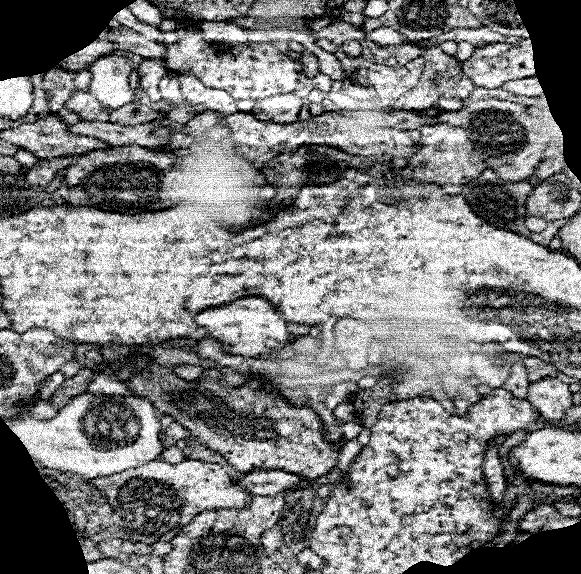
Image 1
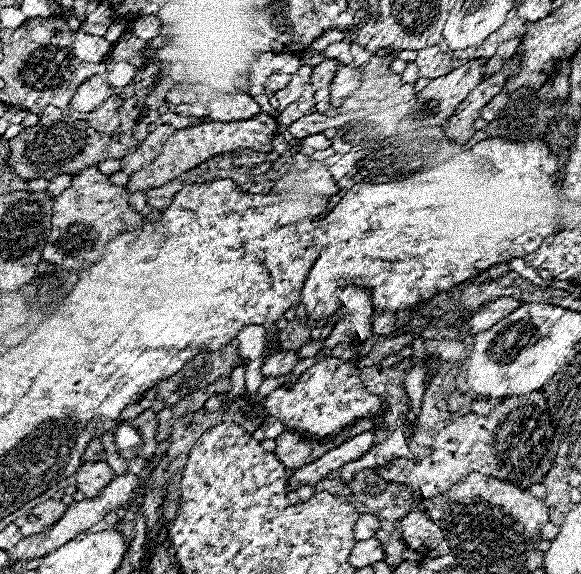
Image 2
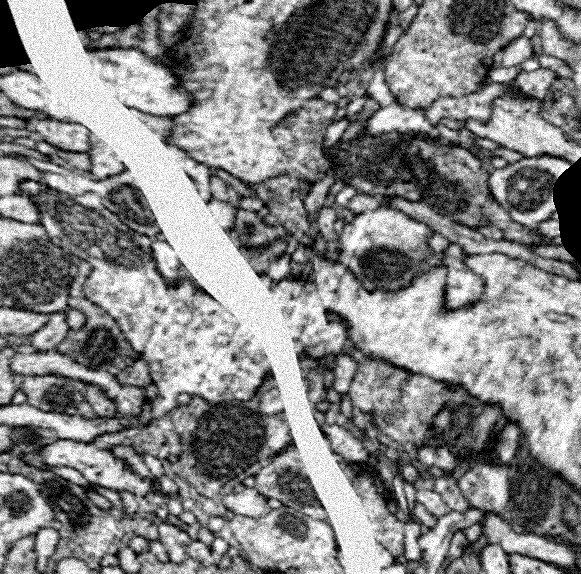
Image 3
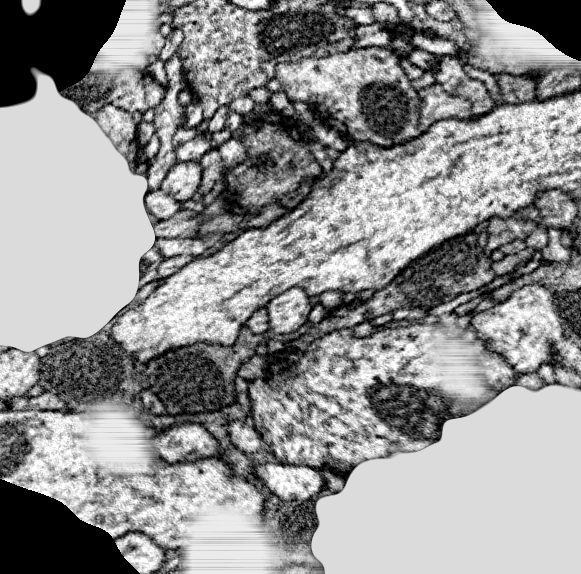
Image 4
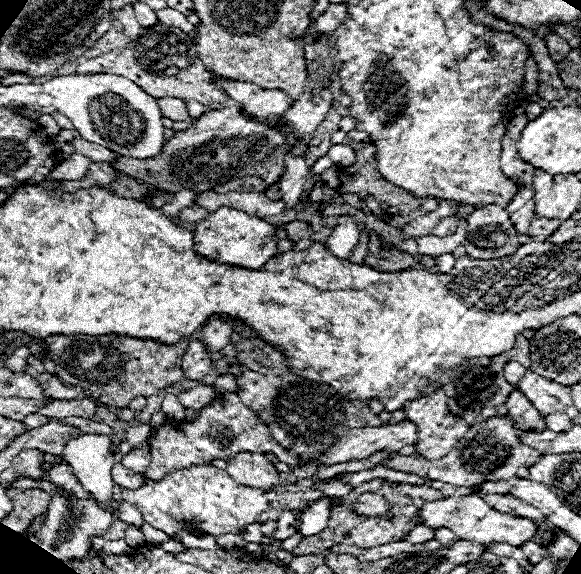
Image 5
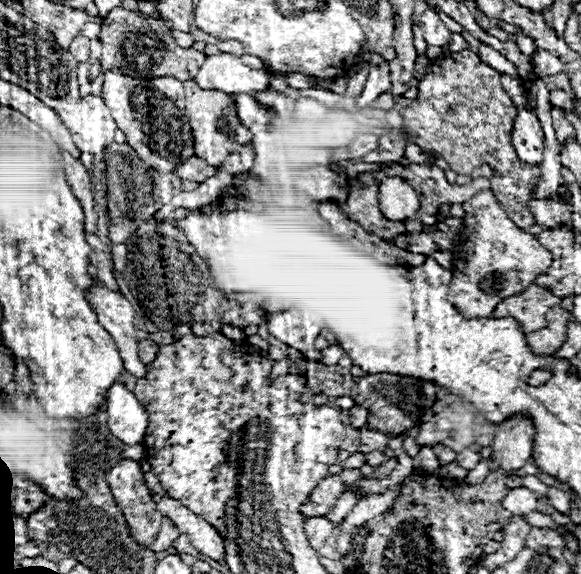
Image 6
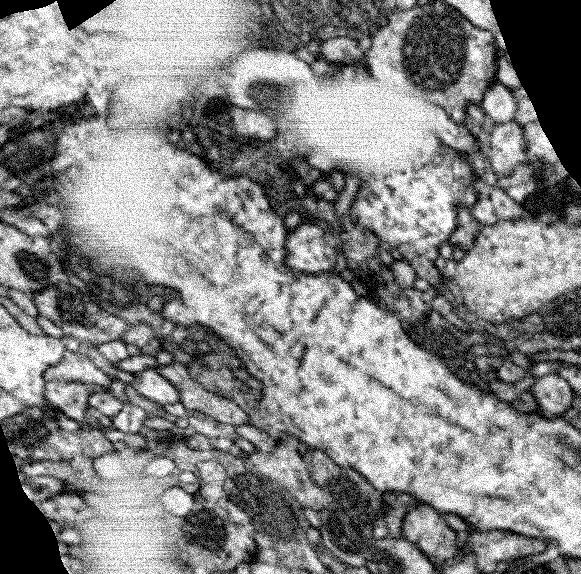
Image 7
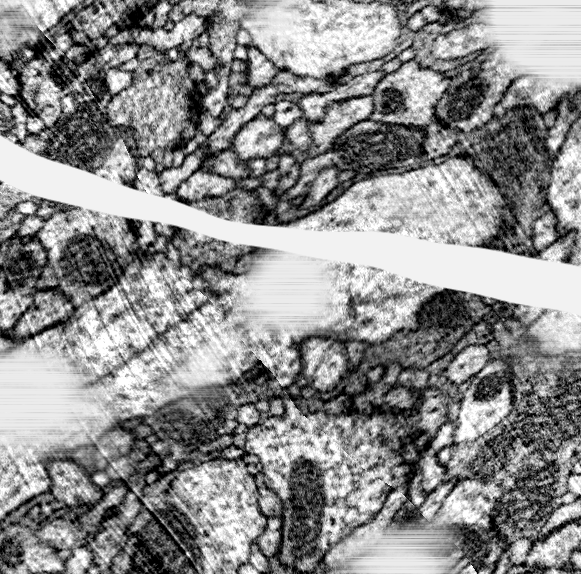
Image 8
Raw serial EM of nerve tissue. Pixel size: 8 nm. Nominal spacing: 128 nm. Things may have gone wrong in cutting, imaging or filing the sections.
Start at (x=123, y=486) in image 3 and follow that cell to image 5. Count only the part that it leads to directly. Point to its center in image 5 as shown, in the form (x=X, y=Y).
(x=474, y=520)

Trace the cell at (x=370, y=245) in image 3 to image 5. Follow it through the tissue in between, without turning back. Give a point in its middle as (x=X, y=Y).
(x=229, y=236)

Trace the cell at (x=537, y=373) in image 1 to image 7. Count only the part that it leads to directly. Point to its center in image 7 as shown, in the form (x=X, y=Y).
(x=526, y=403)

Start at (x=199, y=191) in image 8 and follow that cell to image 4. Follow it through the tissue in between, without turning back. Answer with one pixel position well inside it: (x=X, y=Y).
(x=233, y=153)

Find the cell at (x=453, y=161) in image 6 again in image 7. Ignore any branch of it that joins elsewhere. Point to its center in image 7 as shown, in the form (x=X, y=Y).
(x=271, y=508)

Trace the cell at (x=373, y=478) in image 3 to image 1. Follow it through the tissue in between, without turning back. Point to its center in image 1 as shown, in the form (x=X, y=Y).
(x=255, y=140)

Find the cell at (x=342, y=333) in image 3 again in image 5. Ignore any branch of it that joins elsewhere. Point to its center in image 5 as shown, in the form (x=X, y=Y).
(x=218, y=332)

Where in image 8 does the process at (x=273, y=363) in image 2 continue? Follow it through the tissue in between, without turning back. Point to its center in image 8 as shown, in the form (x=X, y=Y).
(x=248, y=415)

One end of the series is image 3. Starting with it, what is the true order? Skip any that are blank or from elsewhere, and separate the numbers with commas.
3, 5, 1, 2, 7, 8, 4, 6

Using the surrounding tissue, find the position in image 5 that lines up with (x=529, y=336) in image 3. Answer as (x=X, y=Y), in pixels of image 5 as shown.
(x=63, y=270)

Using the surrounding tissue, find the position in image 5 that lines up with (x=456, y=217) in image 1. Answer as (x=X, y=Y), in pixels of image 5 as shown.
(x=447, y=369)

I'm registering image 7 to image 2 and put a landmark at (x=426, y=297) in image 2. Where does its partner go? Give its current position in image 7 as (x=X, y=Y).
(x=246, y=181)

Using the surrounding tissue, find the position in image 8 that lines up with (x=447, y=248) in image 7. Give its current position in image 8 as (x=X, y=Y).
(x=271, y=467)

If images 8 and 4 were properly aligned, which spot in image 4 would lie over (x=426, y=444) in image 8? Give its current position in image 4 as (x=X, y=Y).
(x=309, y=455)

